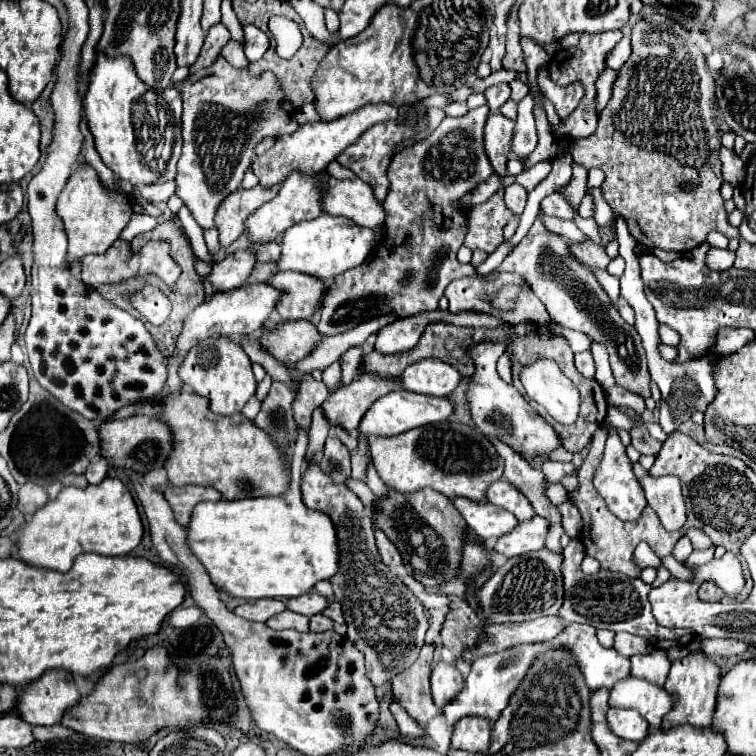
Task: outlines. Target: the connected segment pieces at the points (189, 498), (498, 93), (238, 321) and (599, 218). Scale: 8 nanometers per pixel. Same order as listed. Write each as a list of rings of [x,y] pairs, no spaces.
[[[168,486],[164,490],[164,498],[170,502],[172,510],[174,510],[174,518],[176,522],[180,522],[182,526],[190,524],[190,516],[196,504],[206,502],[206,500],[220,500],[222,496],[218,494],[218,490],[212,488],[204,488],[204,486],[182,486],[182,488],[174,488]]]
[[[502,82],[502,84],[496,84],[496,86],[490,86],[486,92],[484,92],[484,96],[488,98],[488,106],[490,106],[490,110],[498,110],[508,98],[510,98],[510,86],[506,84],[506,82]]]
[[[268,282],[240,286],[228,292],[212,294],[210,300],[204,300],[196,310],[192,310],[192,314],[188,314],[188,318],[184,318],[184,330],[176,342],[176,348],[180,352],[190,350],[192,344],[200,342],[206,336],[228,336],[228,338],[240,336],[240,334],[254,336],[264,326],[266,318],[274,312],[280,296],[282,292]]]
[[[600,187],[592,188],[592,196],[594,196],[594,202],[596,202],[596,224],[600,226],[600,228],[604,228],[604,226],[608,226],[610,228],[610,224],[614,224],[612,220],[612,208],[604,202],[604,198],[602,196],[602,191]]]

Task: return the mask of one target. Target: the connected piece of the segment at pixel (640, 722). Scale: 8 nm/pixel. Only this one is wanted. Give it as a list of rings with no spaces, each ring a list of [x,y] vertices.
[[[610,708],[608,724],[616,736],[620,736],[624,740],[634,740],[634,742],[642,742],[646,738],[646,734],[650,732],[648,722],[644,722],[644,718],[636,710]]]

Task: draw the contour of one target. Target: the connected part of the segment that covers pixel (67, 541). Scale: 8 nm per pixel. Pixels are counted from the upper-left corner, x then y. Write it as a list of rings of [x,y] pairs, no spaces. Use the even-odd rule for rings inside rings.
[[[106,476],[100,484],[86,488],[64,488],[56,500],[40,508],[32,522],[24,524],[18,536],[18,558],[58,572],[68,572],[78,554],[94,552],[102,556],[124,556],[132,552],[144,534],[136,502],[126,484],[114,476]]]

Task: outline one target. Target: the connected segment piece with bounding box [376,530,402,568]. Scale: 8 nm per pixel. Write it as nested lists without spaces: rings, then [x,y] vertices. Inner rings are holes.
[[[376,530],[376,546],[378,546],[378,552],[382,556],[382,562],[386,566],[400,566],[402,564],[402,558],[398,554],[398,550],[392,546],[392,542],[388,542],[388,538],[384,534],[380,534],[380,530]]]

